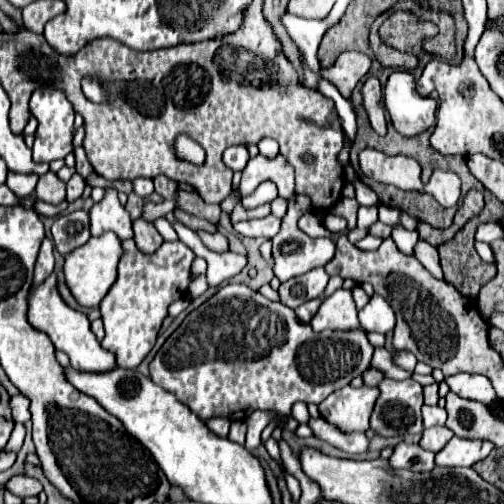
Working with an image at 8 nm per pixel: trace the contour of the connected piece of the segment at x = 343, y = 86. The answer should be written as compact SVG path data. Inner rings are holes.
M298 50L298 54L300 54L302 66L304 66L304 80L302 80L302 84L306 88L318 90L318 82L320 80L328 80L330 84L334 84L340 90L340 94L344 98L352 96L352 90L368 74L370 64L372 64L366 54L360 54L360 52L342 52L338 56L338 60L330 68L320 68L318 72L312 72L308 68L306 60L304 60L304 54L300 50Z

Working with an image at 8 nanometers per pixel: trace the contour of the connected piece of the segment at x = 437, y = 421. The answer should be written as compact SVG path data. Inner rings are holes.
M422 406L422 416L424 416L424 428L442 426L446 422L446 410L440 406Z

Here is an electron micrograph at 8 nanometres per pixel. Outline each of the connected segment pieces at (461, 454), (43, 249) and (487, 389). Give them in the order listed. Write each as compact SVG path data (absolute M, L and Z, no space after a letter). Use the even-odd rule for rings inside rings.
M454 436L442 452L436 454L436 466L472 466L480 460L484 460L494 450L494 444L488 440L468 440Z
M44 238L40 246L40 254L36 260L36 272L34 272L34 284L42 284L44 276L48 276L54 270L54 246L52 240Z
M456 374L456 376L446 378L446 384L458 396L482 402L486 406L498 406L502 402L496 396L490 380L486 376L480 376L480 374Z

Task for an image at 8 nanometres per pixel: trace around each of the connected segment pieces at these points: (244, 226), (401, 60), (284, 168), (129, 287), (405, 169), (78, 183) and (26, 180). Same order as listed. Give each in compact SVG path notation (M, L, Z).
M266 216L260 220L248 220L248 222L238 222L236 224L238 232L242 232L242 236L270 236L274 238L280 230L280 220L276 216Z
M386 12L380 14L380 16L374 20L372 30L370 30L370 46L372 46L372 50L374 50L376 58L378 58L378 62L380 62L382 66L390 66L390 68L414 70L416 64L418 64L416 56L412 56L412 54L404 54L404 52L396 50L396 48L390 48L390 46L386 46L386 44L380 40L380 36L378 36L378 28L382 26L382 22L384 22L386 18L388 18Z
M260 154L250 158L248 166L242 172L242 196L254 192L266 180L272 180L278 186L278 194L282 198L290 198L294 194L294 168L284 160L282 154L276 158L264 158Z
M124 240L122 248L124 254L118 266L118 280L100 302L106 330L100 344L116 356L116 366L136 368L154 348L162 320L168 316L168 306L188 292L194 252L180 240L164 242L154 254L134 252L134 240Z
M384 158L390 160L390 184L406 192L426 192L420 182L420 164L412 158Z
M74 174L74 176L70 178L70 182L68 182L68 202L78 200L78 198L82 196L82 192L84 192L84 186L86 186L84 178L78 176L78 174Z
M10 172L8 180L6 180L6 186L10 186L10 190L16 196L26 198L26 196L34 194L36 182L38 182L38 176L34 176L34 174L16 174L16 172Z

